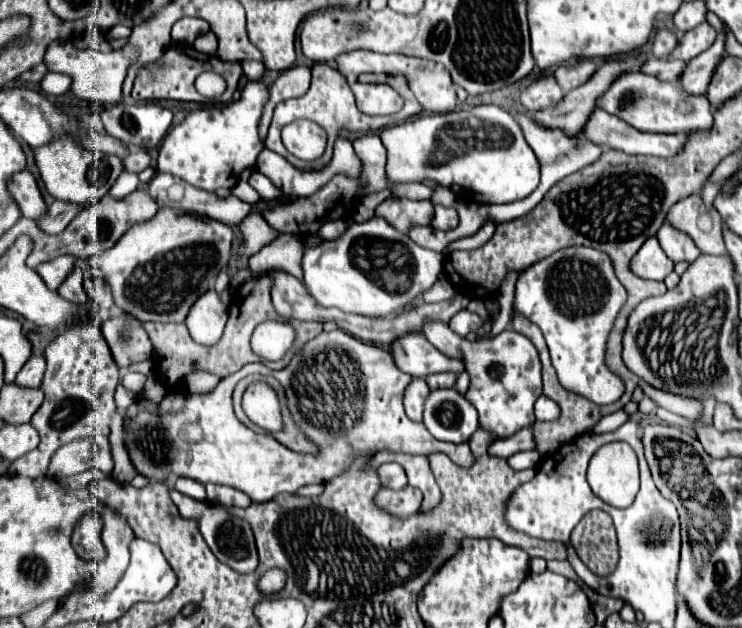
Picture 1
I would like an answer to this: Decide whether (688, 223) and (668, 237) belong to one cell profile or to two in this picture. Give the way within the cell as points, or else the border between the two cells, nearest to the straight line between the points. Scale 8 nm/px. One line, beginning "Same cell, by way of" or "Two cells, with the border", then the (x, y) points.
Two cells, with the border (666, 222), (671, 227), (674, 227), (676, 230), (682, 231), (683, 233), (689, 235), (689, 237), (694, 241), (694, 246), (697, 246), (702, 254)

